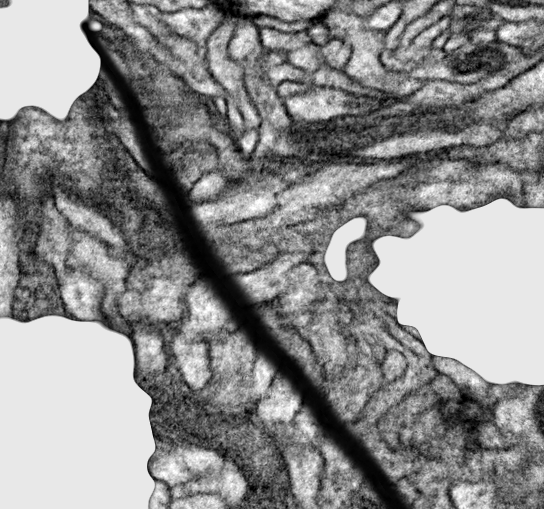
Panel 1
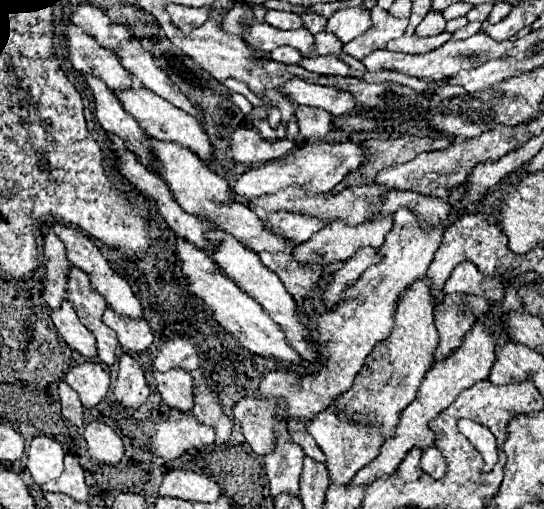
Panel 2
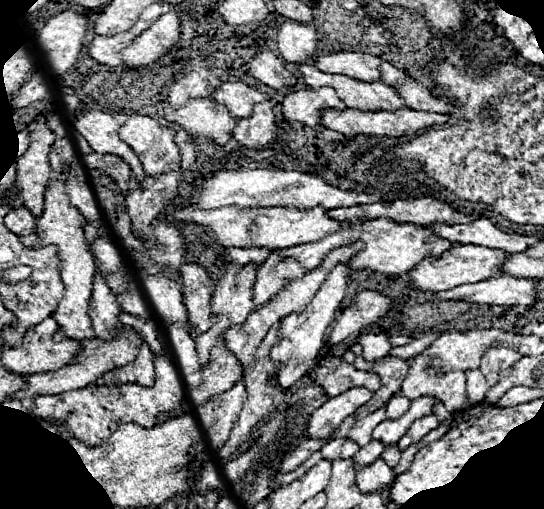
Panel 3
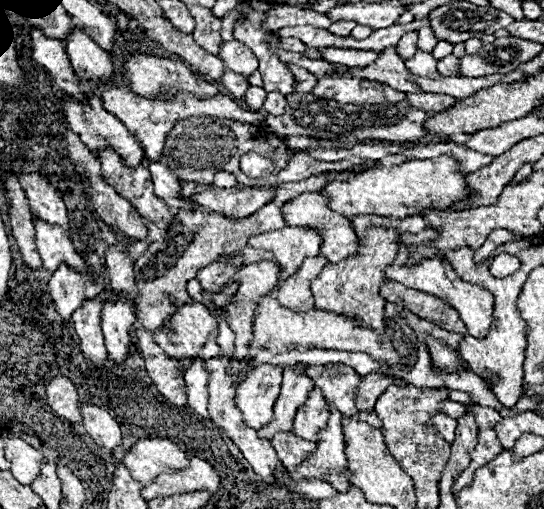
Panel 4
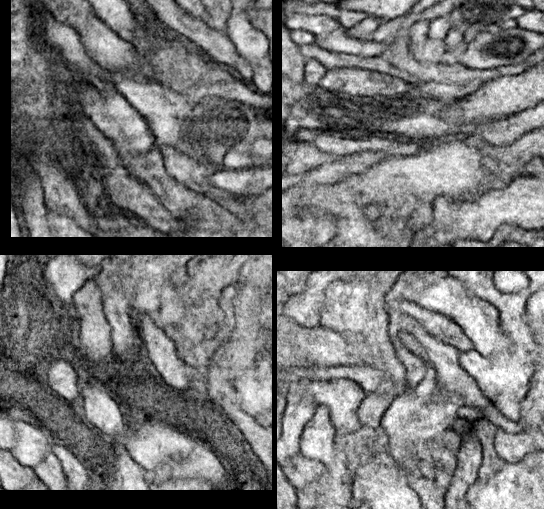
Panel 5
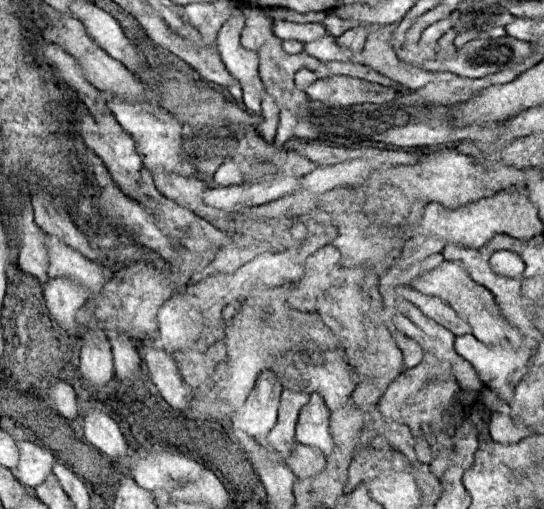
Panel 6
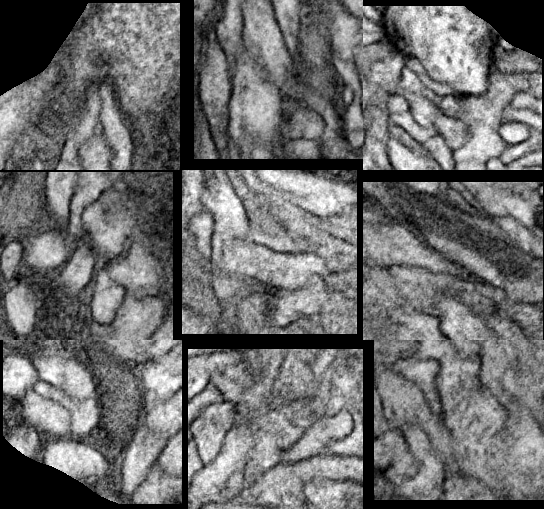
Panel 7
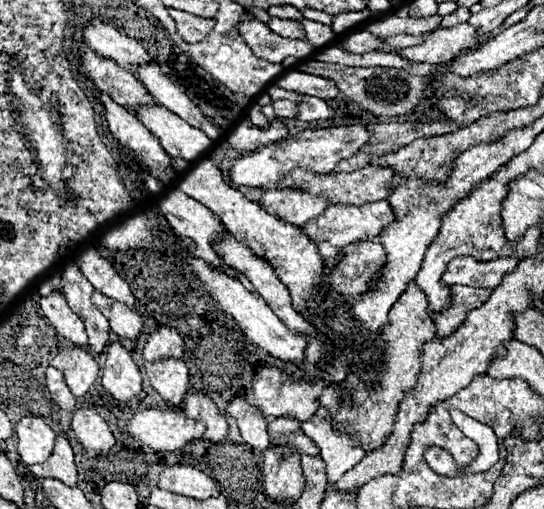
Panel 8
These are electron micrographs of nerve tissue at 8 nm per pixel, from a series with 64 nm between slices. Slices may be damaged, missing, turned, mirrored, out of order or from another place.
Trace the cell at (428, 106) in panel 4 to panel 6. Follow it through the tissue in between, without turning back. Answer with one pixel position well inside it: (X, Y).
(460, 89)

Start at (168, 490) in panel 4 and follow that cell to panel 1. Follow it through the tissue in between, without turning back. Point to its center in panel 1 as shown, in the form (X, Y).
(231, 483)

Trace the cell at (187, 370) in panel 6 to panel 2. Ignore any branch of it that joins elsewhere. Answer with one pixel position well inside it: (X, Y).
(208, 411)

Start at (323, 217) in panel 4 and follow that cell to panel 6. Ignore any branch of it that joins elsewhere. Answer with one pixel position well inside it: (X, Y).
(364, 242)

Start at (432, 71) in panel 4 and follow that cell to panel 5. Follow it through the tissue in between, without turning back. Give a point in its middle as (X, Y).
(431, 51)

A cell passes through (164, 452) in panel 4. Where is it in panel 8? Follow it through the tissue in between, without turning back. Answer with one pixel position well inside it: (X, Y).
(186, 481)

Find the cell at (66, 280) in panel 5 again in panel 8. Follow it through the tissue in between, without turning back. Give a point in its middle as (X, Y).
(69, 324)

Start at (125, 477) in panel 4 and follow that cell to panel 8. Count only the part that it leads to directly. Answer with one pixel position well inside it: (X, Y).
(120, 499)

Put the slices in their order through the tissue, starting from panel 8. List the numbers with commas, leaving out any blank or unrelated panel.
8, 2, 3, 7, 1, 6, 5, 4

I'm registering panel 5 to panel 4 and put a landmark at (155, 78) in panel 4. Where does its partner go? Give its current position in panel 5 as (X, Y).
(165, 60)

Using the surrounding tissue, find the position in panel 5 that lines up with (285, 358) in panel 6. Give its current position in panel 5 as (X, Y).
(290, 374)

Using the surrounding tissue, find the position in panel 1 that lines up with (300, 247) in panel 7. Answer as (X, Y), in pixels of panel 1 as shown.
(270, 253)

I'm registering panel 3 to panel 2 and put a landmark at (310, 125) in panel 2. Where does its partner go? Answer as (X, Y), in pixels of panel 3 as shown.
(329, 377)

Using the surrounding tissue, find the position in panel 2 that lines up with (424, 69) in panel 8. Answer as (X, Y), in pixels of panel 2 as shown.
(433, 81)

